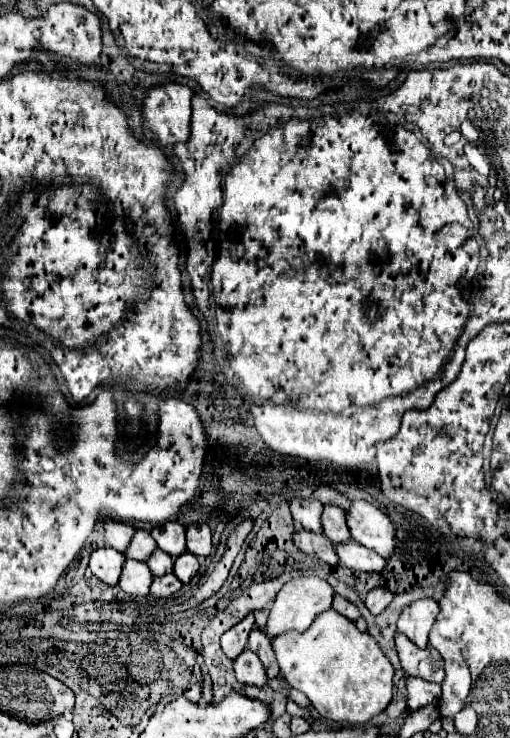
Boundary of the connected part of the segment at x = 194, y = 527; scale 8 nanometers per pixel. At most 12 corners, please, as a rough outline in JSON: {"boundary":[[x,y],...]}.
{"boundary":[[206,523],[186,527],[186,549],[210,555],[212,533]]}

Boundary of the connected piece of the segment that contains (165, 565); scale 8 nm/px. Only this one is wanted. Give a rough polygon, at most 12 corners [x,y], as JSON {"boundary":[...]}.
{"boundary":[[162,549],[148,557],[154,575],[172,573],[172,557]]}

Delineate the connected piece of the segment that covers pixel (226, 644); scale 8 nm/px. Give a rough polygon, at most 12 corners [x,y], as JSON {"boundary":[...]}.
{"boundary":[[254,615],[222,635],[222,651],[234,659],[246,649]]}

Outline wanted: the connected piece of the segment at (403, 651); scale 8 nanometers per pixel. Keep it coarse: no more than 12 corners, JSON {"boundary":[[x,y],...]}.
{"boundary":[[396,633],[404,673],[442,683],[444,661]]}

